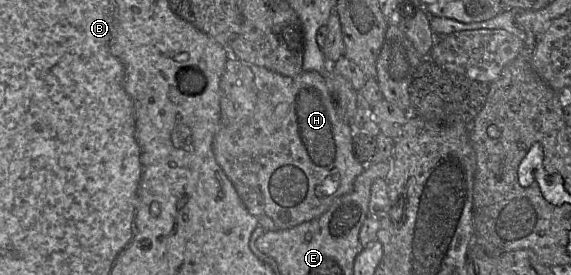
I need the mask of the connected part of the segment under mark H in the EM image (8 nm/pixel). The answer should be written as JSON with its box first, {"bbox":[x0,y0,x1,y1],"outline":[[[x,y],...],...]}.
{"bbox":[213,57,367,231],"outline":[[[230,57],[226,62],[220,81],[220,123],[213,140],[213,152],[219,166],[233,183],[245,207],[258,220],[259,226],[270,231],[293,228],[311,221],[332,205],[335,199],[353,190],[356,178],[364,171],[367,164],[361,163],[355,156],[352,134],[354,129],[346,123],[328,90],[325,77],[316,71],[302,71],[295,77],[288,77],[273,72],[265,67]]]}

